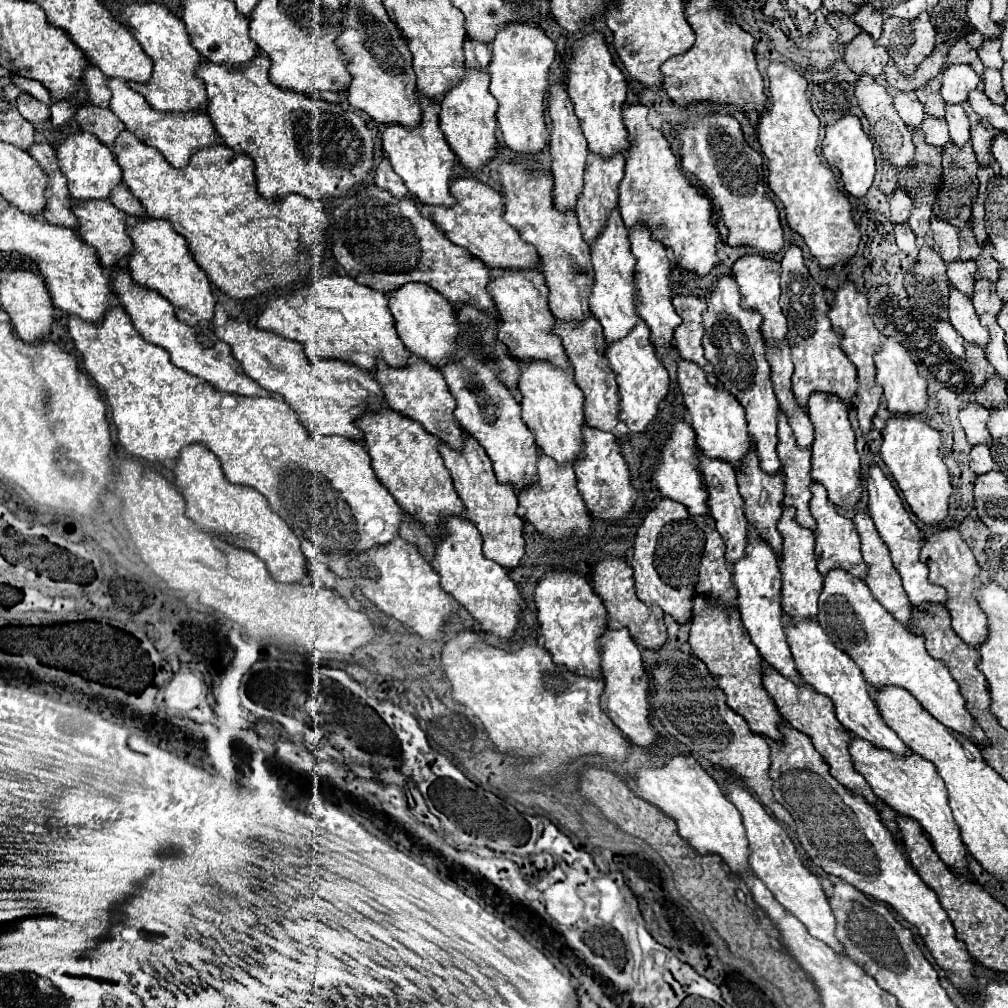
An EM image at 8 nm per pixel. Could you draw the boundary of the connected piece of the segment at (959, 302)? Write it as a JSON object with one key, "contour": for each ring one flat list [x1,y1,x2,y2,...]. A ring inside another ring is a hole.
{"contour":[[956,288,950,290,948,312,950,312,950,324,966,342,978,344,980,348,988,346,988,330,982,328,978,314,972,306,972,300,966,298,962,292,958,292]]}

